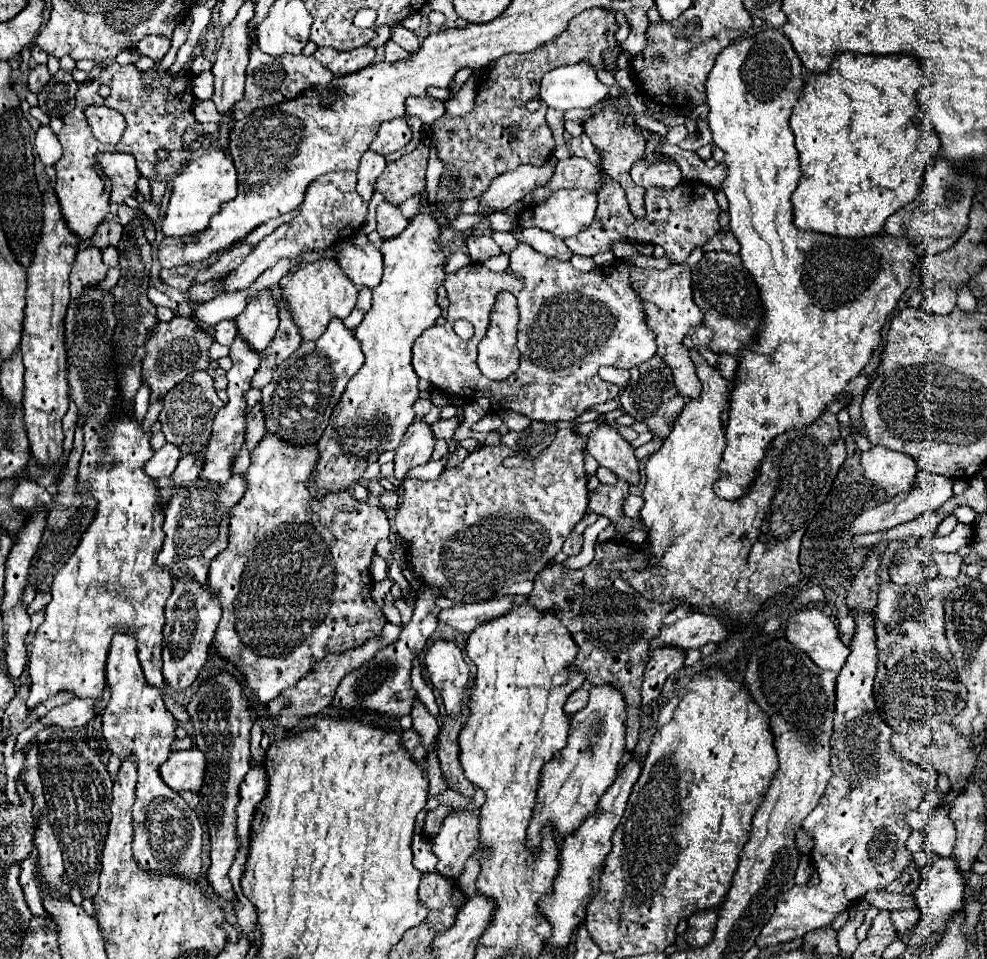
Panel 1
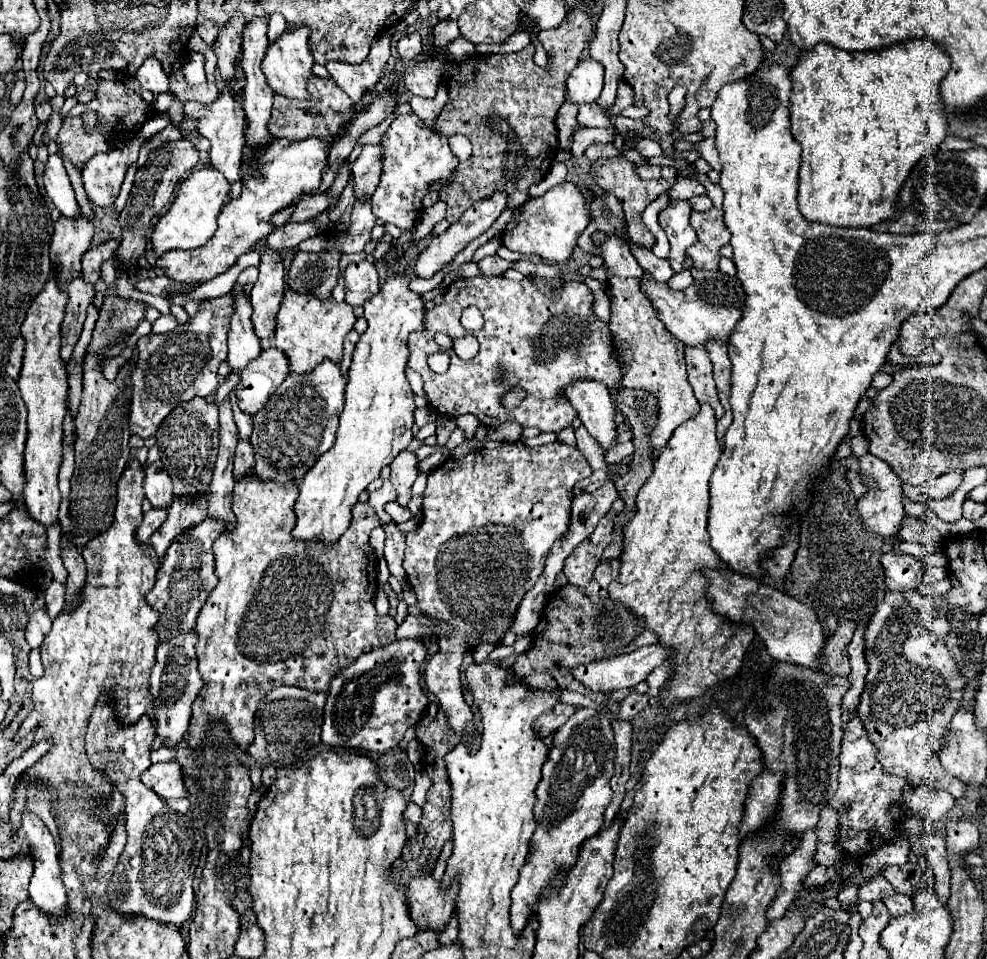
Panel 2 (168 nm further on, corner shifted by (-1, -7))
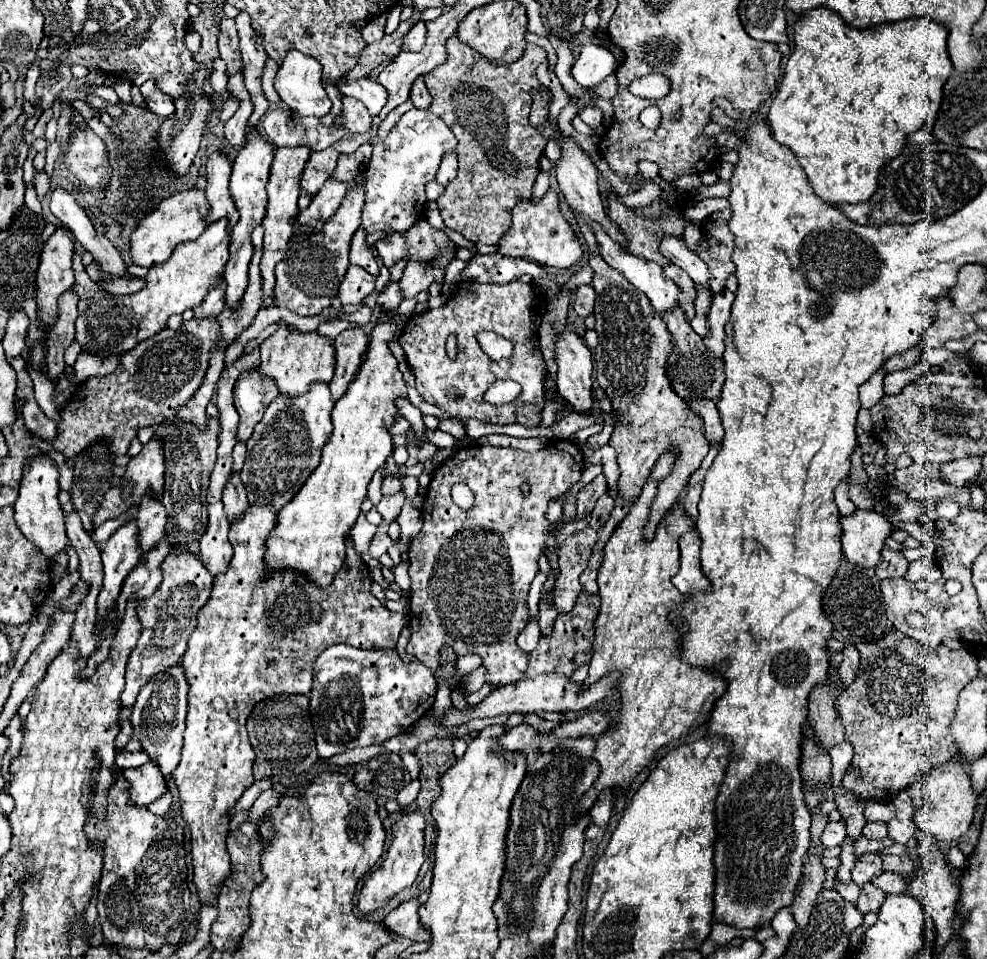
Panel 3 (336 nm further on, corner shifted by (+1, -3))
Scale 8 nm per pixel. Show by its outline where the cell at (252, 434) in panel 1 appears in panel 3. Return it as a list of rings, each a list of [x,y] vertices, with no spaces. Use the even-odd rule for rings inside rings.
[[[235,472],[225,490],[223,490],[223,504],[225,504],[225,512],[227,512],[227,518],[229,520],[235,520],[235,516],[243,514],[245,508],[247,508],[247,490],[243,488],[243,482],[239,478],[239,472]]]

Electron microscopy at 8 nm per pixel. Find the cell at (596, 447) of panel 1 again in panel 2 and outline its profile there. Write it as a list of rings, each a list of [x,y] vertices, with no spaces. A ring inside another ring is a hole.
[[[575,380],[565,388],[565,396],[573,402],[573,408],[587,432],[605,450],[615,446],[615,408],[609,388],[605,388],[605,384],[597,384],[595,380]]]

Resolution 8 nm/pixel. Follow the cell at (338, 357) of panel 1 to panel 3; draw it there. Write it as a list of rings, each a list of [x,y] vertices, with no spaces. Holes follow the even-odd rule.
[[[313,382],[307,394],[283,396],[279,394],[257,422],[247,440],[247,458],[241,470],[241,480],[247,488],[249,502],[269,502],[277,510],[283,508],[305,484],[309,474],[317,468],[321,448],[329,442],[333,424],[331,410],[335,406],[329,384]]]

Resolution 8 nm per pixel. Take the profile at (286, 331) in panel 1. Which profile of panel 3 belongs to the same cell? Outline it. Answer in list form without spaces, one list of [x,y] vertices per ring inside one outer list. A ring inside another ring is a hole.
[[[255,366],[239,376],[239,380],[235,382],[233,396],[235,396],[235,408],[241,416],[237,428],[237,440],[245,442],[251,436],[253,426],[261,420],[265,408],[279,396],[279,390],[275,380],[263,376],[259,366]]]

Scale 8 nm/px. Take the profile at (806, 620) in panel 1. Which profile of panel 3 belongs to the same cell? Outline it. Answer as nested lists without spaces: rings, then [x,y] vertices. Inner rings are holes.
[[[687,532],[679,540],[679,550],[681,550],[681,568],[677,576],[673,576],[673,584],[687,596],[691,598],[693,594],[709,592],[709,578],[703,574],[701,562],[699,562],[699,546],[701,538],[697,532]]]

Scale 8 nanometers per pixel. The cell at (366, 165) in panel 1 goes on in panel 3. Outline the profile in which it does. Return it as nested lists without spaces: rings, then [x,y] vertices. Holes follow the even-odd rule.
[[[359,228],[359,230],[353,234],[349,260],[351,260],[351,264],[357,264],[357,266],[365,268],[369,274],[377,276],[379,266],[377,266],[377,262],[375,262],[375,256],[373,256],[369,244],[367,244],[367,230],[365,230],[365,228]]]

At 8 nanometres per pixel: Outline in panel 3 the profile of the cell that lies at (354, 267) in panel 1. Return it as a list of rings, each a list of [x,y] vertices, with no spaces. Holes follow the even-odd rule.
[[[349,266],[347,274],[339,286],[341,304],[361,304],[361,300],[375,290],[375,276],[359,266]]]

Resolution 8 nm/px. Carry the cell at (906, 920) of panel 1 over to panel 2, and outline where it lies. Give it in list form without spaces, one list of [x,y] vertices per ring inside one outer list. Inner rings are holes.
[[[895,892],[893,896],[885,898],[883,902],[885,902],[885,906],[889,908],[891,916],[907,914],[907,912],[913,908],[913,904],[911,904],[911,896],[909,896],[909,894],[897,894],[897,892]]]

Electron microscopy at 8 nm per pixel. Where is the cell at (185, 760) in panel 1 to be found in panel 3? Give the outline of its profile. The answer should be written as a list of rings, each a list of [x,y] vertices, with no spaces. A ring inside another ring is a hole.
[[[145,762],[139,768],[123,770],[123,776],[131,782],[131,802],[133,804],[147,806],[169,792],[167,780],[165,780],[159,764]]]

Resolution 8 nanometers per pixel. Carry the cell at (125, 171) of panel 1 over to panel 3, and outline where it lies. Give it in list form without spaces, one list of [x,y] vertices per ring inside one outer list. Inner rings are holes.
[[[79,132],[69,140],[65,164],[75,180],[87,190],[107,190],[113,176],[113,166],[105,142],[93,132]]]

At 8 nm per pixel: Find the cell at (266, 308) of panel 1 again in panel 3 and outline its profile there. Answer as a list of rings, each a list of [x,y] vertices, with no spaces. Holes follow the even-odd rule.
[[[279,148],[279,152],[275,152],[275,164],[271,166],[271,178],[267,182],[267,206],[265,206],[265,218],[261,222],[261,226],[265,228],[265,236],[263,236],[263,258],[261,258],[261,280],[263,280],[263,308],[273,308],[275,306],[275,298],[273,298],[273,290],[275,290],[275,266],[277,262],[283,260],[283,256],[289,250],[289,242],[293,236],[293,216],[295,212],[299,212],[297,206],[297,198],[301,192],[301,174],[303,168],[309,160],[311,150],[309,148]]]

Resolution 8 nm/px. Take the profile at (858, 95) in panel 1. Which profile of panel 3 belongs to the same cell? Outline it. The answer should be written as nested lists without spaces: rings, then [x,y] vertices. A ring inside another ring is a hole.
[[[819,8],[819,10],[811,10],[807,12],[803,18],[797,20],[795,24],[795,48],[787,60],[785,72],[783,72],[783,80],[781,80],[781,88],[777,92],[777,96],[773,98],[771,106],[769,106],[769,122],[771,122],[771,130],[777,142],[791,146],[791,150],[795,152],[799,164],[803,166],[811,188],[815,190],[815,194],[819,198],[823,198],[827,204],[839,208],[841,204],[859,204],[859,202],[867,202],[873,192],[877,190],[877,180],[879,180],[879,172],[881,168],[887,164],[887,160],[899,156],[899,152],[903,152],[903,148],[909,144],[907,138],[909,134],[925,128],[929,122],[933,122],[939,114],[939,106],[941,106],[941,94],[943,94],[943,84],[947,82],[947,78],[953,72],[949,54],[947,54],[947,28],[943,24],[933,22],[931,18],[911,18],[911,20],[901,20],[901,22],[891,22],[891,24],[879,24],[867,30],[851,30],[849,26],[843,24],[843,20],[827,10],[827,8]]]

